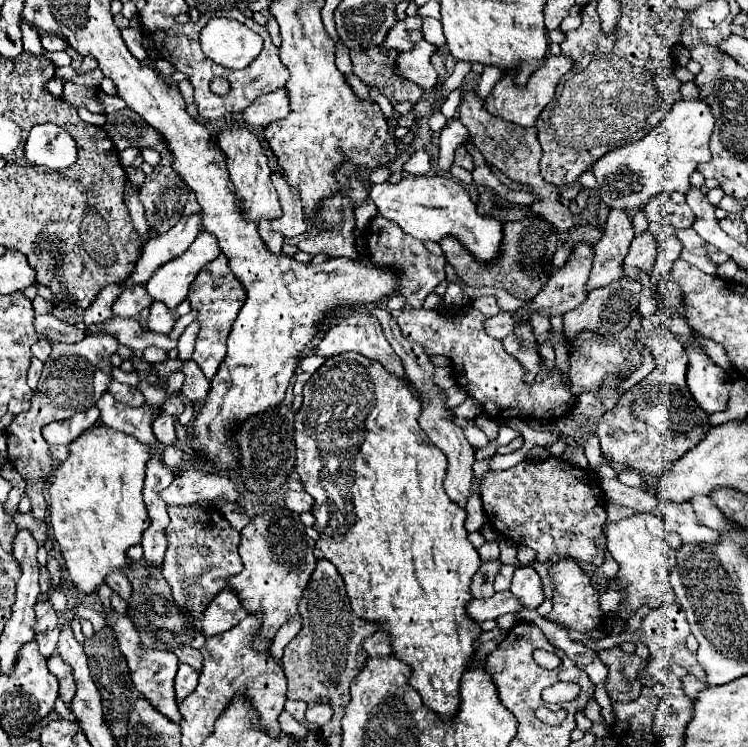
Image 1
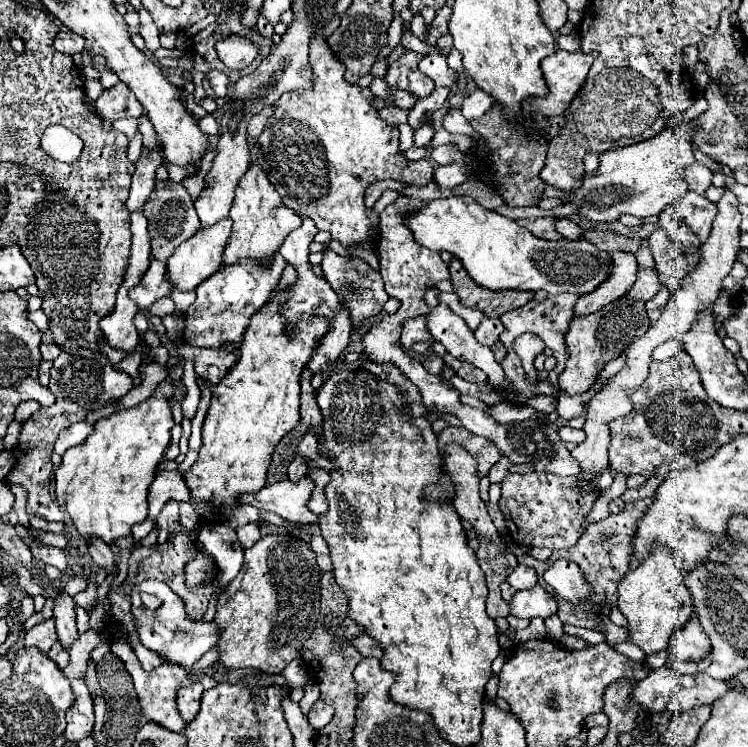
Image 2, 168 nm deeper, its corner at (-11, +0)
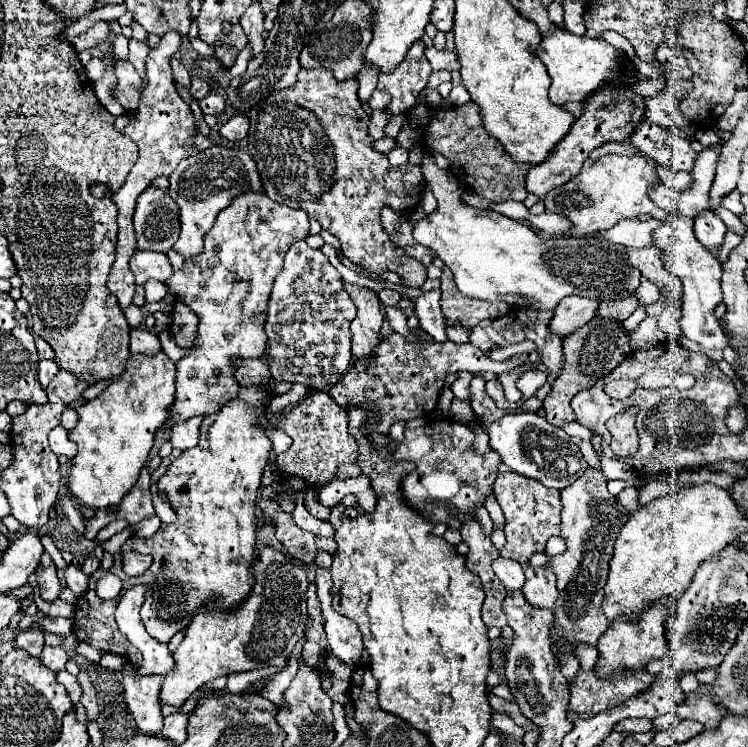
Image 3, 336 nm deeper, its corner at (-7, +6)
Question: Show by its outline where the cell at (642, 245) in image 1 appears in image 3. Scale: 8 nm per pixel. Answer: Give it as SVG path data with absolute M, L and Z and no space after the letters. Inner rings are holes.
M628 295L624 299L614 299L614 301L604 301L600 303L598 311L596 311L596 317L608 317L612 321L618 321L622 323L624 319L628 319L638 307L638 301L636 301L636 295Z

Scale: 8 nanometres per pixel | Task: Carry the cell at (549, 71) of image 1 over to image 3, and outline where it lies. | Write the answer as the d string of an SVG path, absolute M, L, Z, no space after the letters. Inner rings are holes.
M556 29L538 45L536 55L548 67L552 77L550 101L556 105L564 105L568 101L586 101L590 95L600 91L604 85L626 85L634 87L640 83L638 71L632 61L624 55L624 51L608 45L604 39L576 37L568 31Z

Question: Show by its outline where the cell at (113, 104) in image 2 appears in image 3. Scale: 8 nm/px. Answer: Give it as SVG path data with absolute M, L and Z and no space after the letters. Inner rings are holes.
M118 61L116 63L116 77L118 77L118 89L116 97L120 105L126 111L136 111L140 103L140 91L142 91L142 79L132 67L130 61Z

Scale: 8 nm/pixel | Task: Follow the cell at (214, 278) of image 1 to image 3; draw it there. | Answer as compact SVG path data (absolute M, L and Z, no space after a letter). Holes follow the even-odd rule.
M176 303L172 311L172 327L170 327L174 341L180 347L192 347L192 341L196 337L196 327L198 327L196 315L184 303Z

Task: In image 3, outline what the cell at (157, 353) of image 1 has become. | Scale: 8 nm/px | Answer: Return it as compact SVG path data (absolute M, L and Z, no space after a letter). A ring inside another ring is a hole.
M132 303L132 305L128 305L128 307L124 309L124 315L126 315L126 319L128 319L128 323L130 323L130 327L132 327L132 329L140 327L140 323L144 321L144 311L142 311L140 307L136 307L134 303Z

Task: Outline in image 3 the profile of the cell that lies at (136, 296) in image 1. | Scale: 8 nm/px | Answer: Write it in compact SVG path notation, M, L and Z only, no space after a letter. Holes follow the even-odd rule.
M136 251L130 259L130 269L136 277L136 285L144 285L146 279L150 277L166 281L172 275L172 265L166 253L154 253L154 251Z

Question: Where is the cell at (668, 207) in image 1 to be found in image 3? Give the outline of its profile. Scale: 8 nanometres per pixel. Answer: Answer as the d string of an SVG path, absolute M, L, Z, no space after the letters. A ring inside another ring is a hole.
M706 211L706 213L698 215L694 231L696 231L696 239L708 251L716 251L716 247L722 247L722 243L724 243L726 225L712 211Z

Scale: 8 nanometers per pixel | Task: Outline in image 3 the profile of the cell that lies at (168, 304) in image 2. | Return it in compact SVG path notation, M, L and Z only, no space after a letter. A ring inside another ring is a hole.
M148 279L148 283L144 283L146 289L146 301L148 303L156 303L166 295L166 285L156 281L156 279Z

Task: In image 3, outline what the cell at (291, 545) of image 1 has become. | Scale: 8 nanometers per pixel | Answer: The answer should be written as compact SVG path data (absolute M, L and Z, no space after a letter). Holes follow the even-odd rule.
M264 547L252 567L252 573L256 575L256 585L250 597L236 611L224 613L212 611L208 607L194 615L180 647L174 651L176 665L164 677L160 689L162 705L180 707L192 693L220 675L260 669L268 665L284 667L294 645L302 639L308 619L306 569L298 561L288 559L284 553Z

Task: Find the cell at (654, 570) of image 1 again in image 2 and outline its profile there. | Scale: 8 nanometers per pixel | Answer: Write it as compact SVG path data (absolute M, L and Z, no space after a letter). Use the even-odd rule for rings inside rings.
M652 545L648 557L638 567L630 569L618 585L618 607L628 619L630 641L636 643L646 655L666 649L670 635L682 627L694 611L692 597L684 585L678 563L678 553L672 553L668 545Z

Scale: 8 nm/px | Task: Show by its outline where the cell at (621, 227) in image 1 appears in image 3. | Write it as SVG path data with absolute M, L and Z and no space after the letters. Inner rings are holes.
M564 297L562 303L554 309L554 315L550 319L550 331L558 337L566 337L572 331L584 327L598 309L596 299L578 299L578 297Z

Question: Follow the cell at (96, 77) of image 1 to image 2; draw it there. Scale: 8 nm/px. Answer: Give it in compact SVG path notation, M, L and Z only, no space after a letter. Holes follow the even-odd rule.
M96 77L96 79L86 79L86 83L84 83L84 91L86 91L86 95L94 101L96 97L98 97L98 93L102 93L102 83L100 83L100 79Z

